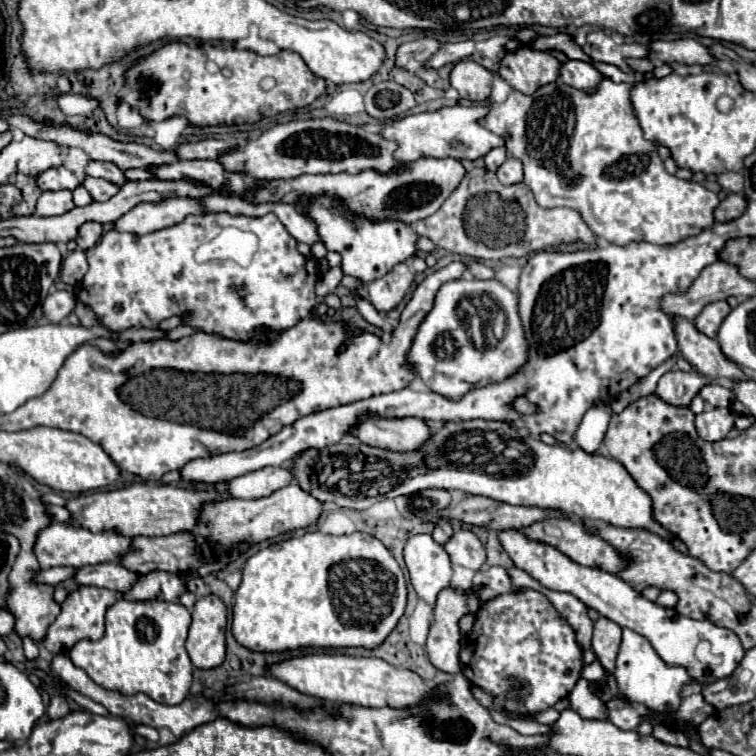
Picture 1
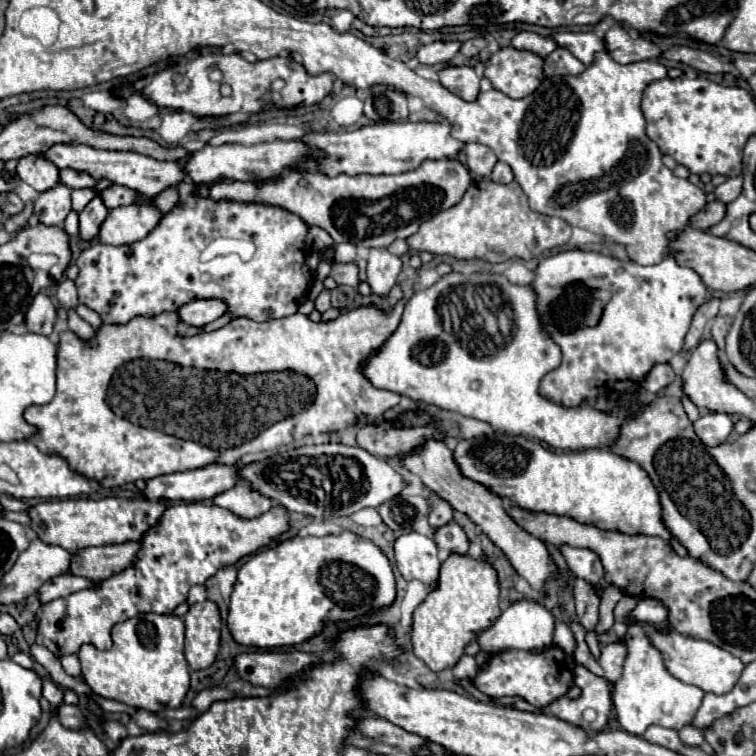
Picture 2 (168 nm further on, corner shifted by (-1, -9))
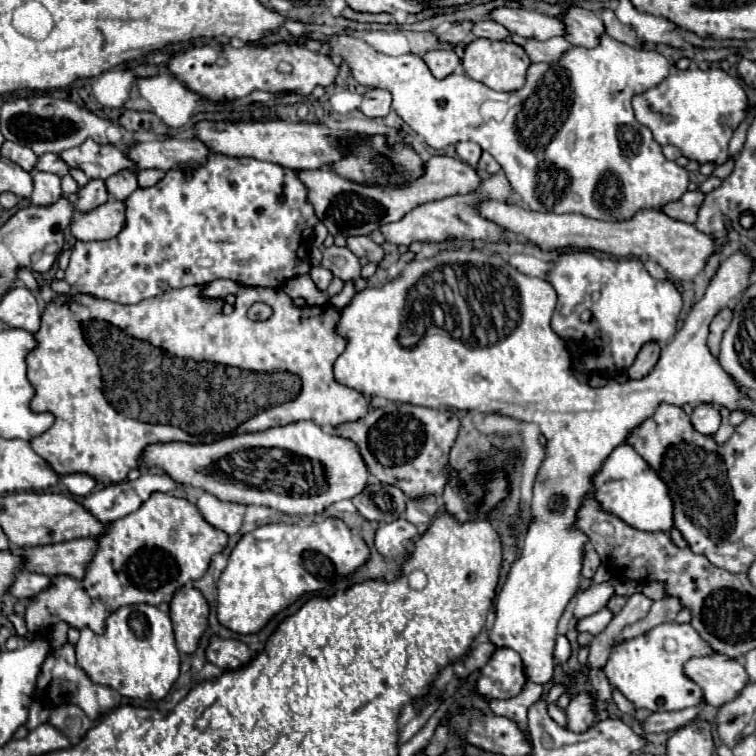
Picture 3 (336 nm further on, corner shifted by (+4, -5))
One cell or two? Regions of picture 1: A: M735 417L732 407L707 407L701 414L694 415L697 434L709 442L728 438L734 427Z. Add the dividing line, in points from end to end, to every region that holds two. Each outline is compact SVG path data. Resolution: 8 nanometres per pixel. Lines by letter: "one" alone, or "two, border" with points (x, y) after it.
A: one

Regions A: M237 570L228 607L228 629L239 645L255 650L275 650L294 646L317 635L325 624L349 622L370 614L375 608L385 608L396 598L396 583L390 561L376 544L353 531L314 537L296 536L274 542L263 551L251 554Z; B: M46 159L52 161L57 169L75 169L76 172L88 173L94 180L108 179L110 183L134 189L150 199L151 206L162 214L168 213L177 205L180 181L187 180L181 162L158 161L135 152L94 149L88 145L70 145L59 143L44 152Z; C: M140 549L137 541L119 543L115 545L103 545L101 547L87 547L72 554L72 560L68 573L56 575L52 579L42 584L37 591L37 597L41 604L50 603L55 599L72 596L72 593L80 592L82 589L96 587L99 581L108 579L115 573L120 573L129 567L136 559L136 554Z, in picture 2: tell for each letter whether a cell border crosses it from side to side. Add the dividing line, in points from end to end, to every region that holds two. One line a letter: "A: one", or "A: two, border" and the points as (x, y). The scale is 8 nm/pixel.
A: one
B: two, border (176, 186), (171, 185), (164, 188), (150, 199)
C: two, border (68, 573), (89, 578), (97, 583)

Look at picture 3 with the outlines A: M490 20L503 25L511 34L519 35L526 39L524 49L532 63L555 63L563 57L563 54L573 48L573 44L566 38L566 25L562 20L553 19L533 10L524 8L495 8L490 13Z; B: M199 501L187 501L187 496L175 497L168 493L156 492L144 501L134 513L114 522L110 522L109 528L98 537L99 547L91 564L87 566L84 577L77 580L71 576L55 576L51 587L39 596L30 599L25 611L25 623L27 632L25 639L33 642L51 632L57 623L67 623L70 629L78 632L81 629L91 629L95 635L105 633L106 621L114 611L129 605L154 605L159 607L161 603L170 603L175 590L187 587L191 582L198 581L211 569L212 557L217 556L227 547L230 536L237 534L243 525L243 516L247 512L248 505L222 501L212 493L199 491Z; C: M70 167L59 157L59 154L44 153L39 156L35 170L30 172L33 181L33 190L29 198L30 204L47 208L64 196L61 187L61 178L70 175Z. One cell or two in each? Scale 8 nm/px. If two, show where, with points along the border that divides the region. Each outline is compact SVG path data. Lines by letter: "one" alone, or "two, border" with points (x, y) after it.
A: two, border (565, 37), (556, 35), (547, 40), (526, 40)
B: two, border (195, 501), (194, 503), (198, 511), (211, 524), (230, 535)
C: two, border (35, 170), (53, 172), (62, 177)

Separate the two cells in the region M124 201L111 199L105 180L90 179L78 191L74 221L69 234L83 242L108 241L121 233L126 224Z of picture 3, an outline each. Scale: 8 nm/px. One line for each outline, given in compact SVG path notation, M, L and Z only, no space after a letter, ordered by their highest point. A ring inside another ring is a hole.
M90 179L87 185L79 188L74 212L78 214L90 213L93 209L107 203L109 200L111 198L107 193L105 180Z
M111 199L90 213L75 213L69 234L83 242L108 241L121 233L126 224L124 201Z

